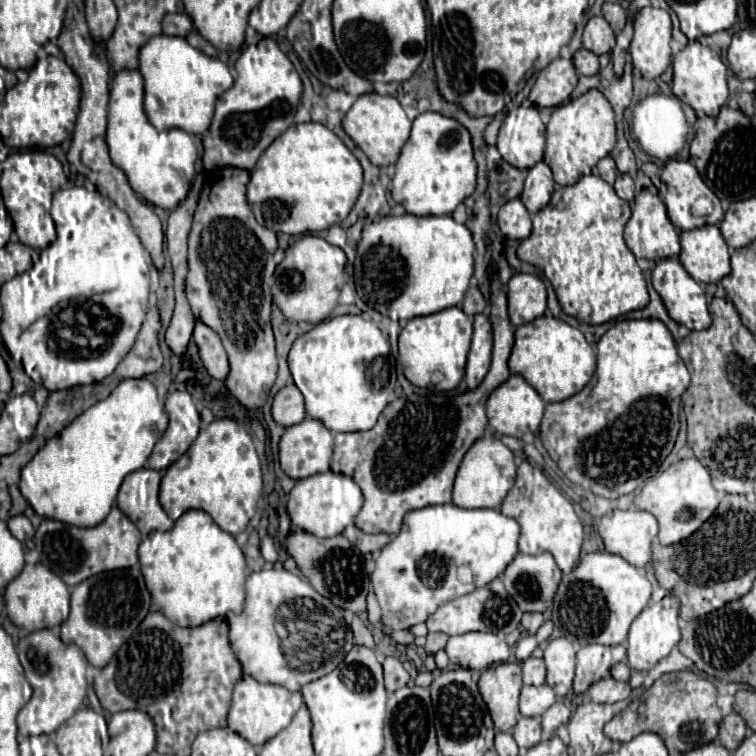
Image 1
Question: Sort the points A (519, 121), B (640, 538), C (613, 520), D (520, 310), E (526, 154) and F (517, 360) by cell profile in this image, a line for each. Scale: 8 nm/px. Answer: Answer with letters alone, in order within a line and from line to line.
A E
B C
D
F

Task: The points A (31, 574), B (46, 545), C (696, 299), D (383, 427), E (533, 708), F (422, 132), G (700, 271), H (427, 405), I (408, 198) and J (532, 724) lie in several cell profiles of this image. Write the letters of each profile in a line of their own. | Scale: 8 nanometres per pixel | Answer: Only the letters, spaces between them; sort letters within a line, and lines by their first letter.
A
B
C
D H
E
F I
G
J

